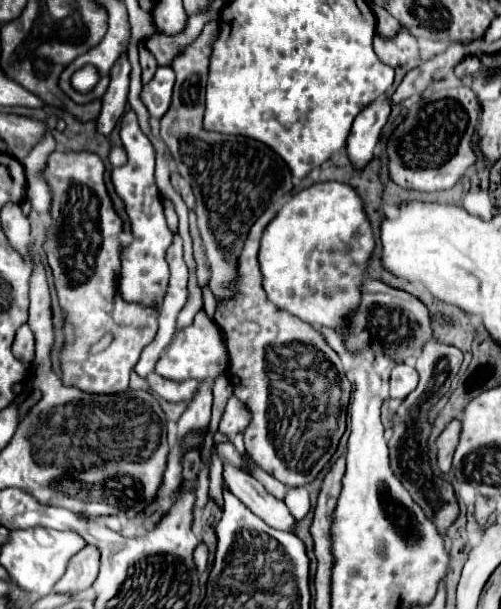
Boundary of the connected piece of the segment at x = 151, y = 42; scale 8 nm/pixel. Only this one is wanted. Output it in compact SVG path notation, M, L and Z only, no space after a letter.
M180 33L180 35L152 35L148 39L148 49L150 53L156 57L158 65L170 65L172 57L184 47L188 45L192 39L196 37L196 33Z

